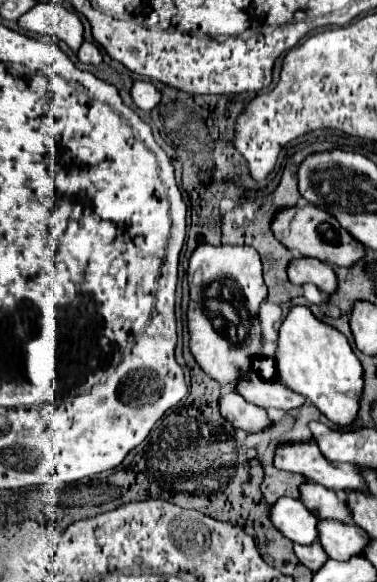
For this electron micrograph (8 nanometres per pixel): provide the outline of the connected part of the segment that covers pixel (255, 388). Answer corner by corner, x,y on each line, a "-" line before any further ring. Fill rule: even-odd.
253,372
247,378
241,378
241,384
237,386
237,392
245,400
249,400
249,402
253,402
253,404
257,404
265,410
277,408
277,410
291,412
291,410
297,410
303,404
307,404
307,400
303,396
295,394
285,384
281,384
277,380
275,382
265,382

